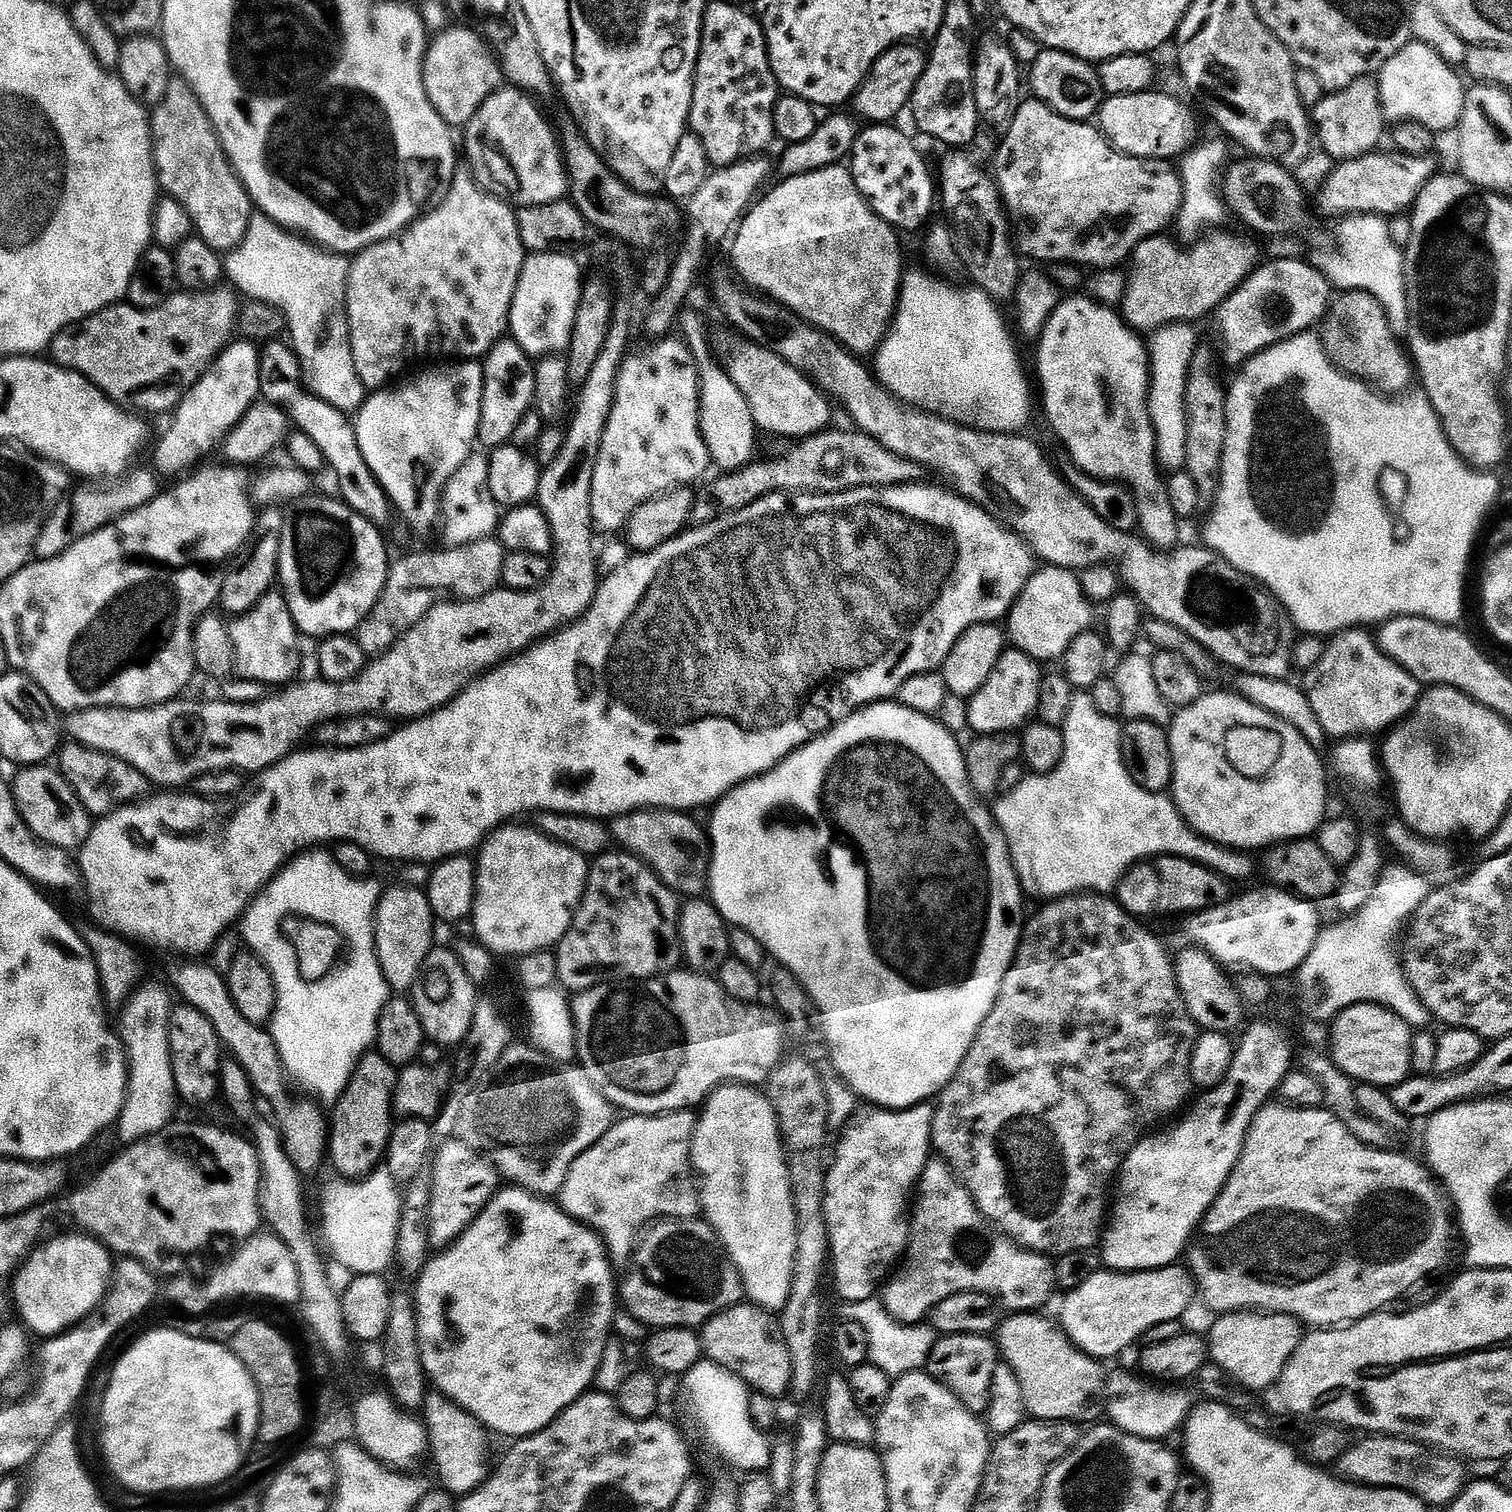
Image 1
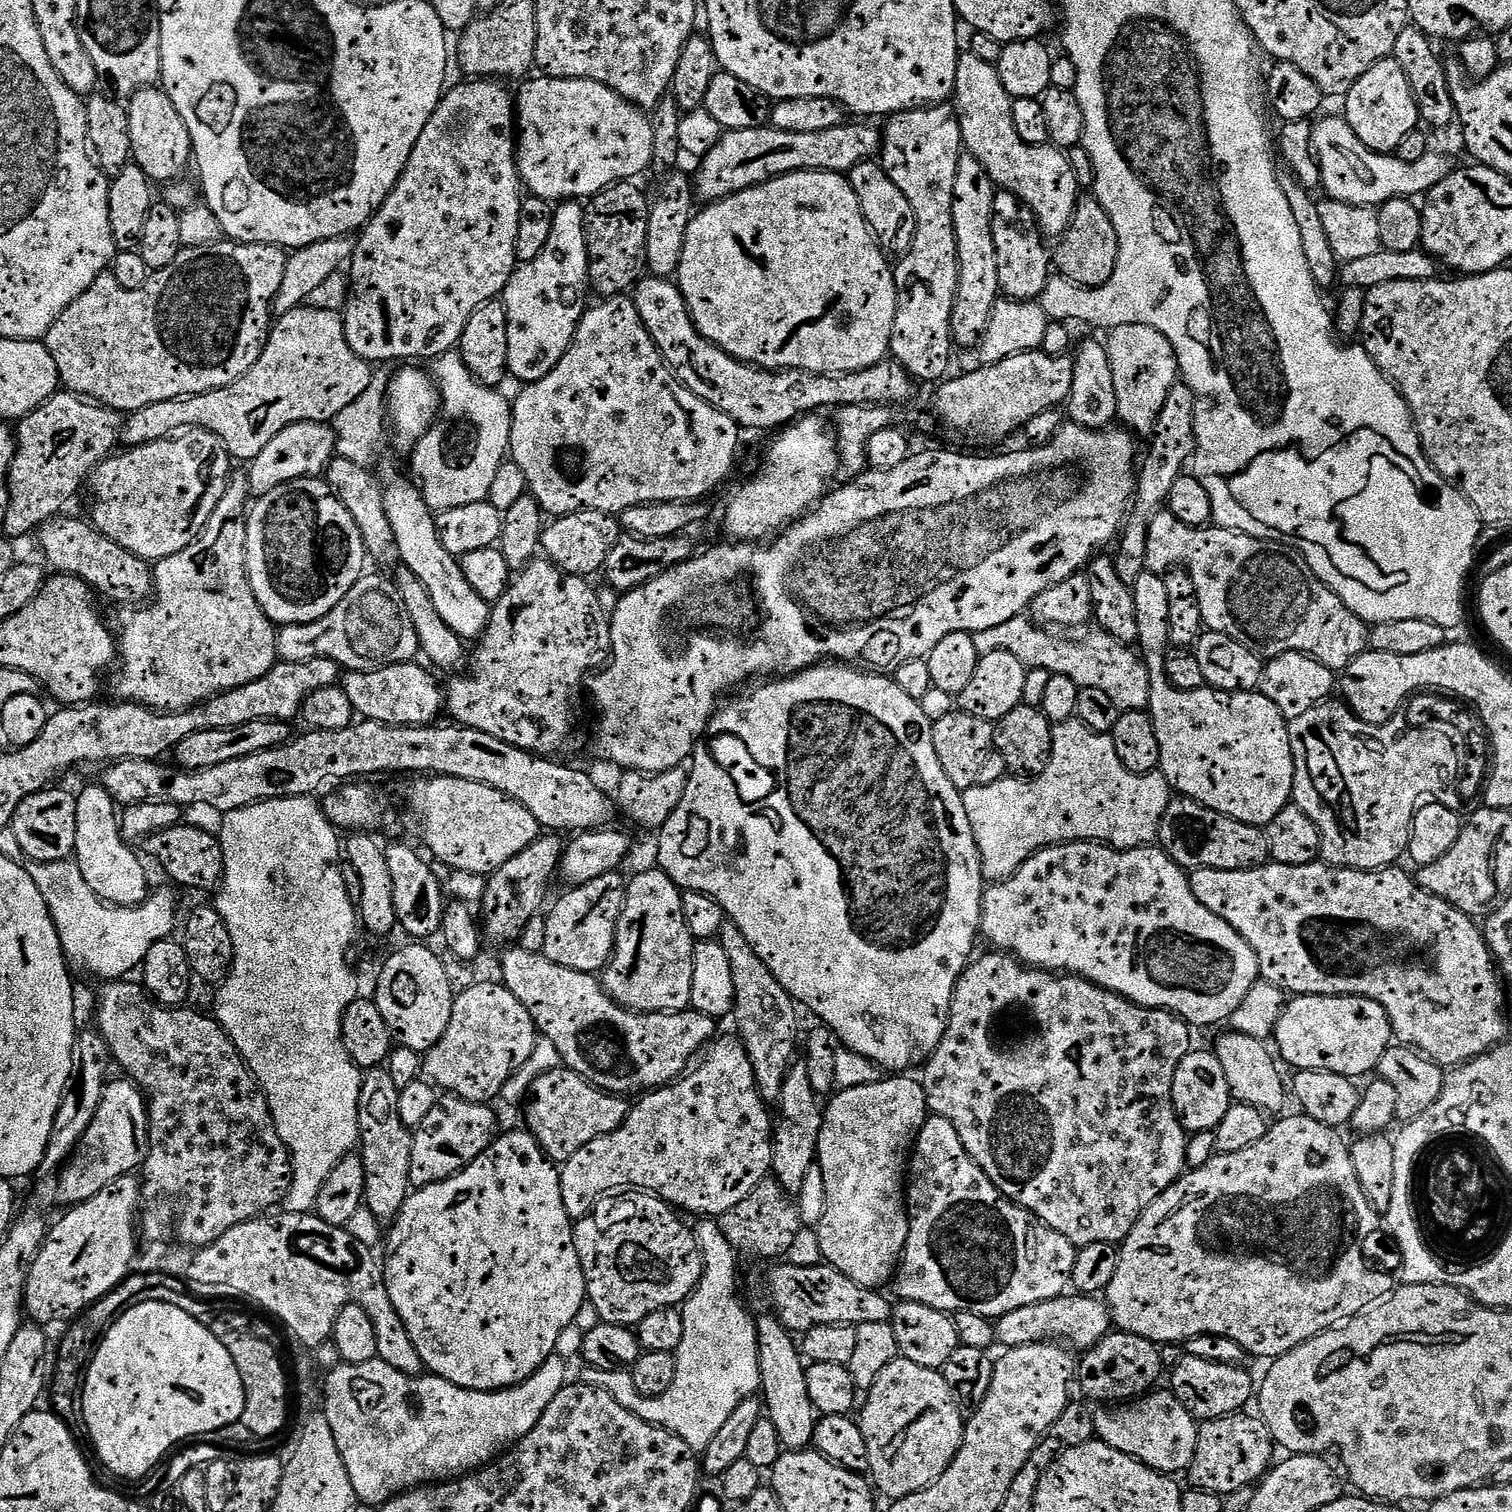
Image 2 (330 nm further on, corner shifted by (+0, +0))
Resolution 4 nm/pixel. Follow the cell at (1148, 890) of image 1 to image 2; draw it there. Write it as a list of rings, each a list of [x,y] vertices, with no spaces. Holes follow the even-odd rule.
[[[1269,862],[1260,868],[1250,870],[1210,870],[1209,868],[1197,868],[1191,873],[1192,893],[1206,910],[1218,914],[1246,942],[1260,960],[1260,975],[1266,981],[1296,996],[1365,996],[1374,1002],[1381,1004],[1392,1023],[1392,1031],[1395,1039],[1401,1045],[1415,1048],[1417,1052],[1433,1060],[1434,1063],[1452,1070],[1457,1066],[1463,1066],[1469,1060],[1483,1056],[1485,1052],[1491,1052],[1497,1044],[1503,1044],[1506,1039],[1504,1033],[1504,992],[1500,989],[1502,976],[1498,971],[1498,965],[1488,948],[1488,941],[1484,939],[1481,925],[1473,917],[1458,911],[1454,905],[1446,903],[1442,898],[1430,894],[1421,888],[1415,879],[1412,880],[1404,872],[1399,872],[1399,867],[1382,868],[1379,872],[1359,872],[1353,868],[1337,868],[1331,864],[1317,862],[1315,864],[1303,864],[1302,866],[1286,866]]]

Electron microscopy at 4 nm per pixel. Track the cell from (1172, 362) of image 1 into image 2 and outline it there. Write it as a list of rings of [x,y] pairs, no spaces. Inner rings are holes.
[[[1127,324],[1107,333],[1106,347],[1110,358],[1110,370],[1114,374],[1114,388],[1118,398],[1117,417],[1125,420],[1127,427],[1137,437],[1151,437],[1160,423],[1160,415],[1166,406],[1172,388],[1181,375],[1180,362],[1174,346],[1165,336],[1150,326]]]

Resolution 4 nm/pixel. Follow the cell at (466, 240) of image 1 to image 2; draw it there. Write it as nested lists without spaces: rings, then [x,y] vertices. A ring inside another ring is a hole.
[[[472,78],[468,84],[460,84],[457,88],[449,87],[440,101],[438,110],[430,118],[428,131],[420,135],[420,141],[414,146],[408,167],[396,184],[395,190],[388,196],[380,211],[368,221],[359,233],[354,244],[350,261],[350,291],[348,302],[343,309],[346,342],[350,342],[350,350],[363,360],[384,364],[387,360],[404,360],[400,362],[435,361],[437,358],[453,351],[459,345],[462,334],[470,322],[470,318],[484,304],[495,301],[512,281],[512,273],[518,267],[516,244],[520,241],[520,209],[522,207],[522,181],[518,167],[518,136],[514,131],[514,96],[503,88],[503,83],[492,78]]]

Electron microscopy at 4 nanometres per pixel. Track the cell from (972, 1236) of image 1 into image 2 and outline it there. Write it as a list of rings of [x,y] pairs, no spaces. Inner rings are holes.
[[[935,1114],[929,1115],[924,1123],[923,1130],[917,1136],[914,1151],[910,1157],[910,1179],[906,1184],[906,1203],[908,1205],[908,1241],[904,1247],[904,1255],[898,1265],[898,1271],[894,1277],[896,1292],[901,1301],[910,1304],[930,1306],[939,1312],[955,1314],[957,1312],[969,1312],[989,1318],[999,1318],[1016,1310],[1022,1310],[1026,1306],[1041,1304],[1047,1300],[1057,1300],[1069,1291],[1072,1283],[1072,1271],[1078,1251],[1077,1245],[1072,1244],[1058,1230],[1046,1226],[1032,1212],[1026,1211],[1019,1204],[1008,1199],[1007,1196],[996,1189],[994,1182],[974,1162],[974,1158],[966,1150],[962,1138],[958,1138],[958,1130],[946,1118]]]

